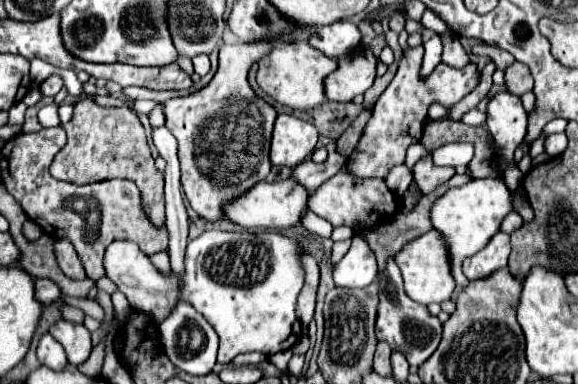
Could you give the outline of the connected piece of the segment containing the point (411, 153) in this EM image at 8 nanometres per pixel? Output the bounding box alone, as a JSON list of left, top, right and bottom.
[406,143,428,169]

